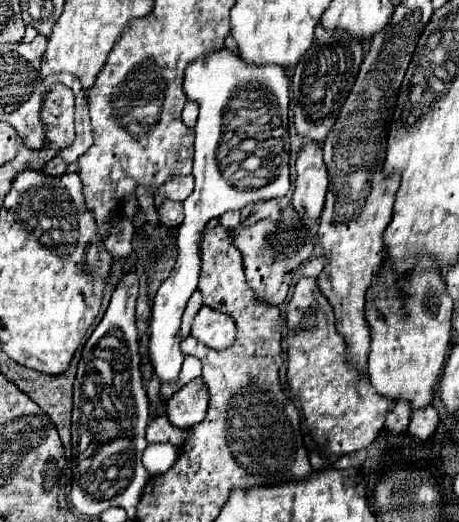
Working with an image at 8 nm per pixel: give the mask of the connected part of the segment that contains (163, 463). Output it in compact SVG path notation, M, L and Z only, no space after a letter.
M154 443L148 445L144 451L144 467L152 473L152 475L160 475L164 471L168 471L168 467L172 467L172 463L176 463L176 455L178 449L170 443Z

